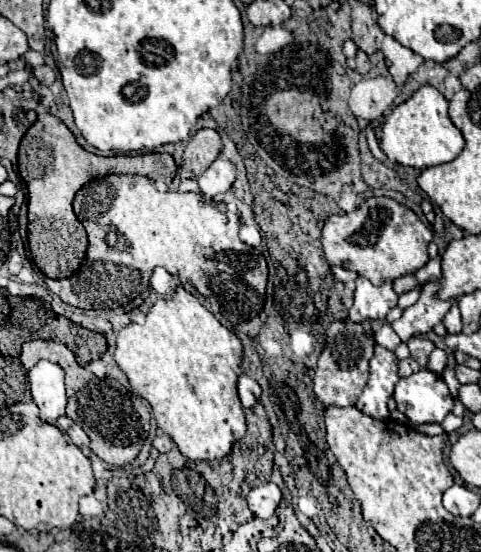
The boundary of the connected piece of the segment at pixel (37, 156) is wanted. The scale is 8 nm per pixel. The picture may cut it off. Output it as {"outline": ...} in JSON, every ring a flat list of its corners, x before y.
{"outline":[[40,113,38,121,26,131,26,135,22,137,18,150,18,173,23,181,26,181,26,189,28,189,28,245,30,245,30,253,32,259,36,263,36,267,50,279,62,279,62,277,70,277,82,263,84,255,86,255,86,245,88,245,88,237,86,231,82,227,82,223,76,219,74,211,72,211,72,199,76,195,76,191,88,183,90,179,96,177,104,177,110,173,116,175,144,175,148,179,162,179,166,185,172,183,174,175,176,175,176,163,172,159,172,155,168,153,146,153,146,155,112,155,112,157,98,157,94,153,84,151,74,135,70,133,70,129,54,115,50,113]]}

